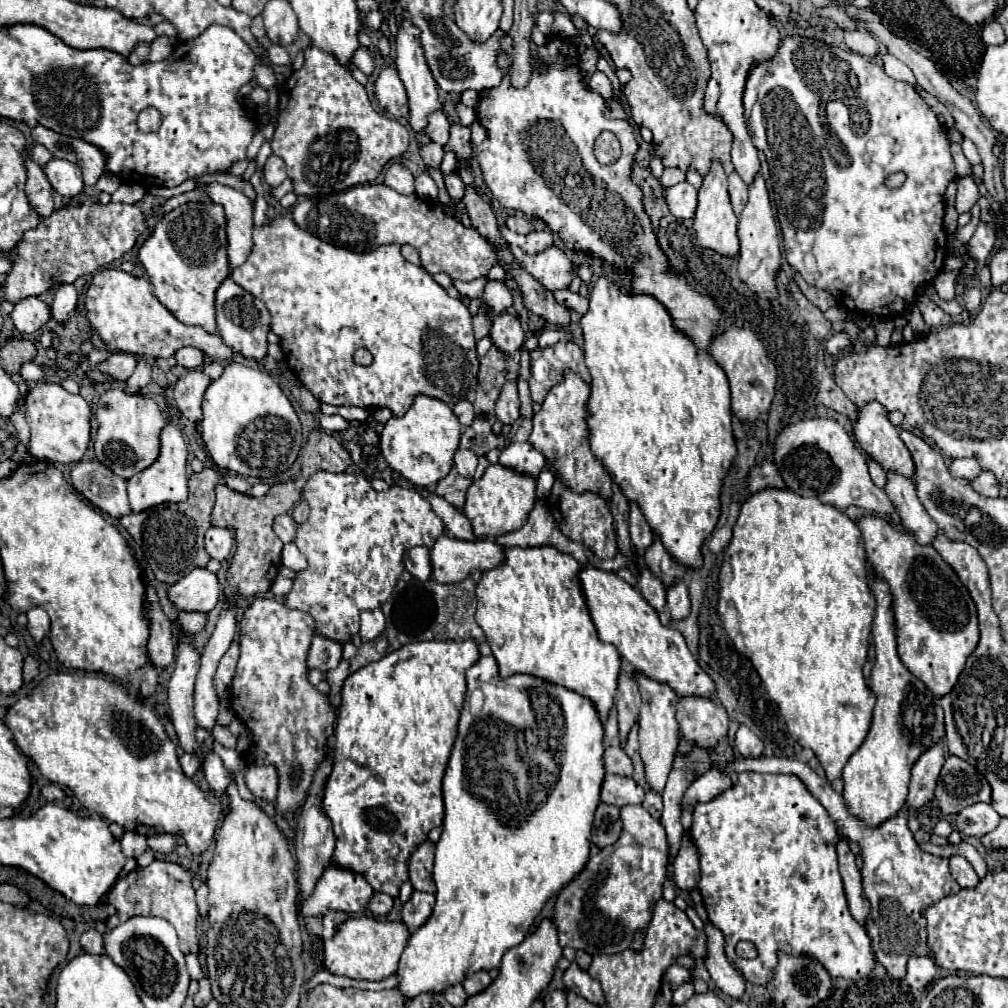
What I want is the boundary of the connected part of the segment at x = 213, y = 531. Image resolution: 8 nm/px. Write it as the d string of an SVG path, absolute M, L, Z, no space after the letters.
M210 527L206 531L206 551L210 553L210 557L214 557L218 561L224 561L230 557L232 543L234 543L234 537L226 529Z

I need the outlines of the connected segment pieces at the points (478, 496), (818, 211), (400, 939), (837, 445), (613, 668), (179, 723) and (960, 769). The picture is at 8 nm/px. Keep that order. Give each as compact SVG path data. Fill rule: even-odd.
M500 463L488 465L482 479L472 481L466 493L464 515L470 519L472 529L478 537L498 537L502 533L510 533L520 529L526 523L526 517L536 501L536 479L518 473L516 469L504 467Z
M800 35L786 37L780 43L780 49L770 65L758 65L752 69L744 91L744 109L750 111L748 127L752 133L752 141L756 149L760 149L766 155L766 161L770 165L786 261L804 277L806 283L832 293L838 305L842 307L856 309L882 319L894 319L898 313L904 313L914 303L912 297L918 297L918 293L928 283L932 283L934 277L940 273L948 247L948 239L944 231L944 191L948 183L956 179L956 171L950 155L948 133L944 125L938 121L938 117L934 115L934 111L926 105L926 101L916 93L916 89L910 83L888 77L878 63L872 63L872 59L858 55L850 49L844 51L840 47L828 45L822 39L800 37ZM898 171L904 171L908 175L904 185L898 189L886 187L886 177ZM896 305L900 305L902 309L896 311Z
M350 917L340 923L330 939L318 939L322 959L316 959L318 971L328 971L332 975L364 979L364 981L382 981L384 977L396 973L402 949L406 947L410 933L404 923L376 921L372 917Z
M806 419L782 429L774 443L772 463L778 467L782 481L802 497L816 495L822 503L828 503L840 511L856 505L866 511L888 515L896 523L900 521L888 495L872 483L868 465L854 441L848 437L844 427L832 419Z
M542 545L542 547L506 547L502 565L498 565L498 567L494 567L490 571L484 571L480 581L478 581L478 585L476 585L476 601L478 601L478 605L476 605L476 621L478 621L478 625L482 627L482 631L486 635L486 641L490 645L490 649L492 649L492 655L498 661L498 673L502 677L510 677L514 673L528 673L528 675L552 681L556 685L568 687L568 689L572 689L572 691L592 699L596 709L598 709L598 713L600 713L600 719L606 721L606 715L608 715L608 711L612 707L612 701L614 701L614 695L616 695L616 679L618 679L618 673L620 673L620 655L618 655L614 645L602 643L598 639L596 627L592 623L592 617L590 617L590 611L588 611L588 605L586 605L586 597L584 597L584 591L582 591L582 585L580 585L580 579L578 579L580 571L582 571L582 565L574 557L570 557L568 553L558 551L552 545Z
M178 619L172 621L174 625L174 631L176 631L176 641L178 641L178 657L176 657L176 669L170 677L170 683L168 683L168 707L170 707L170 719L172 719L172 725L174 725L174 731L178 735L178 741L182 745L182 749L186 753L198 753L200 751L200 745L194 741L194 733L196 733L196 721L194 721L194 711L192 711L192 705L194 705L194 681L196 681L196 673L200 669L200 651L194 647L194 635L186 633L180 625Z
M950 755L936 783L936 803L944 815L958 815L966 805L990 801L990 785L978 769L960 757Z

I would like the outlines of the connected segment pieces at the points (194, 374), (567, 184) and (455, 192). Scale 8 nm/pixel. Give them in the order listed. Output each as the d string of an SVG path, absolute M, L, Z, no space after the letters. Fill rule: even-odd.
M194 369L194 371L188 371L184 377L180 377L176 383L174 383L174 403L176 407L180 409L180 413L198 423L202 419L202 399L204 399L204 393L210 385L210 377L206 377L206 373L202 373L202 369Z
M554 33L544 45L530 41L530 55L532 63L538 61L542 67L532 69L530 83L524 89L516 89L510 83L510 73L506 73L502 83L494 89L486 89L486 95L480 95L476 105L476 119L486 129L486 139L482 145L474 147L484 183L502 207L510 207L522 211L524 215L542 219L564 239L570 249L584 249L590 255L602 257L612 267L632 271L634 283L630 291L654 295L662 305L666 305L674 325L682 329L700 349L706 349L714 337L720 311L714 301L700 297L700 293L696 293L682 277L676 277L668 271L666 257L658 249L650 219L642 209L642 191L630 181L630 167L638 143L628 119L604 117L602 111L606 109L606 101L596 91L582 85L578 47L568 37ZM604 129L612 131L622 145L622 155L614 165L600 165L594 155L594 141Z
M458 173L444 175L444 183L446 183L446 189L448 189L450 197L452 197L454 201L460 201L462 195L464 195L464 183L462 183L462 179L458 177Z

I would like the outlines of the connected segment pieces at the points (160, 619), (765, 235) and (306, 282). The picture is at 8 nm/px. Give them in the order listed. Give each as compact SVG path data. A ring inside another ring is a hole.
M146 581L146 601L150 605L150 639L148 639L148 655L158 669L166 669L174 663L174 641L172 641L172 625L168 617L162 613L160 603L156 599L154 587Z
M762 173L754 177L750 183L750 199L740 215L738 223L738 237L740 237L740 261L738 261L738 275L740 279L760 297L774 299L776 297L776 271L780 267L780 243L778 243L778 231L770 207L770 197L766 189L766 181Z
M280 215L280 217L272 217L266 225L254 227L254 231L252 231L252 251L250 251L246 263L232 271L232 281L238 283L248 293L252 293L254 297L264 301L264 305L268 307L268 311L272 315L270 327L280 337L280 347L284 351L284 363L296 373L298 381L308 391L312 391L312 395L322 403L352 405L352 407L364 407L364 409L390 409L394 417L402 417L402 413L406 413L406 409L414 403L414 397L420 395L420 393L428 395L428 397L434 397L434 399L440 399L450 407L460 399L472 399L472 393L476 389L478 365L480 365L478 355L476 355L476 341L474 341L474 333L472 333L472 323L470 323L472 315L466 309L466 305L462 303L462 299L450 297L432 279L432 275L426 273L426 269L406 261L400 253L400 245L390 243L390 245L380 245L380 247L376 247L374 251L368 251L368 253L356 253L356 251L350 251L350 249L344 249L344 247L330 245L326 241L320 241L312 233L306 233L304 229L300 229L292 221L292 217ZM358 347L366 347L374 355L372 365L360 367L352 361L352 355Z

